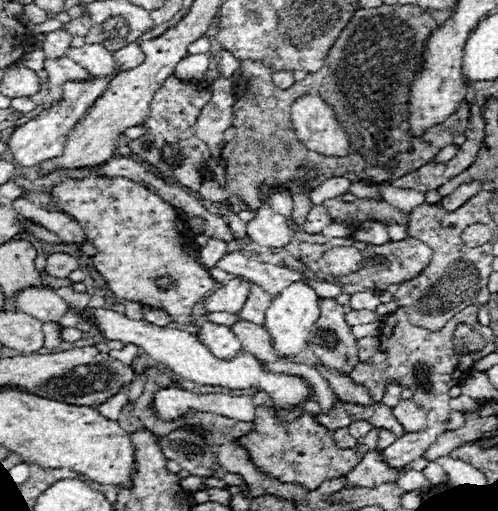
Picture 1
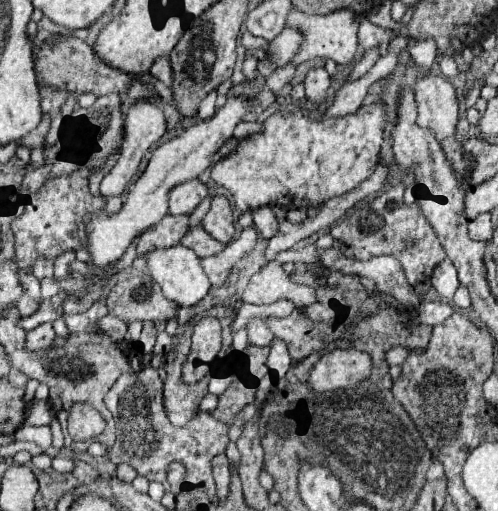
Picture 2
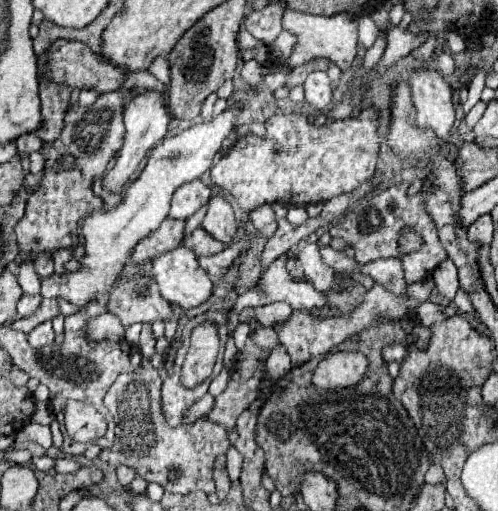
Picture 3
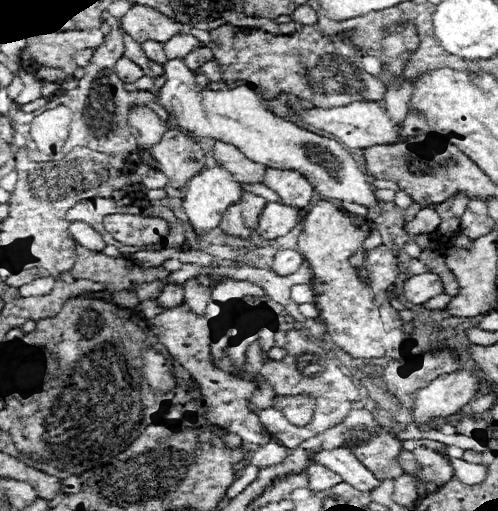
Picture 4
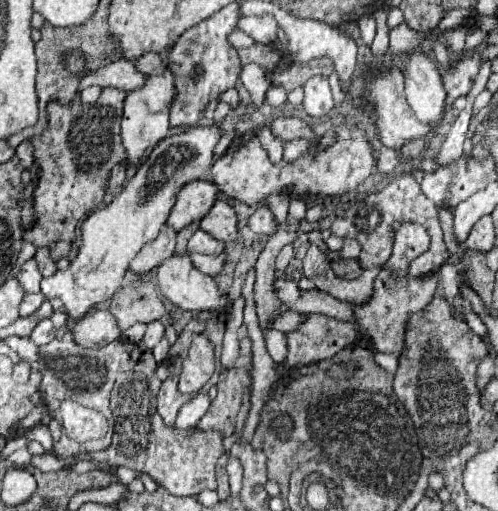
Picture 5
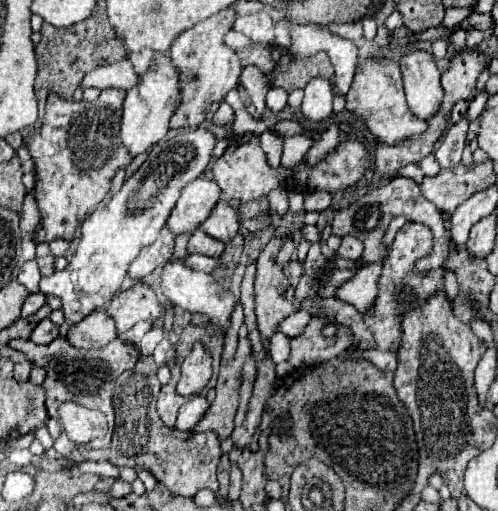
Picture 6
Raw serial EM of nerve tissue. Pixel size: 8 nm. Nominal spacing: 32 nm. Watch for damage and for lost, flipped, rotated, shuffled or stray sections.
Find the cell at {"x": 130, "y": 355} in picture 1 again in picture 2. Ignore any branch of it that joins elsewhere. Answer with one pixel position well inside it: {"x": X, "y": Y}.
{"x": 207, "y": 109}

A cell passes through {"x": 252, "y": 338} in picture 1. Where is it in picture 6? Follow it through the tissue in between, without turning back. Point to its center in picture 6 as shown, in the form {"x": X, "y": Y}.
{"x": 155, "y": 255}

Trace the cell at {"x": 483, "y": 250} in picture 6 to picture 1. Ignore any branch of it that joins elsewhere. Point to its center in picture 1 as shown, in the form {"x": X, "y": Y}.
{"x": 125, "y": 58}

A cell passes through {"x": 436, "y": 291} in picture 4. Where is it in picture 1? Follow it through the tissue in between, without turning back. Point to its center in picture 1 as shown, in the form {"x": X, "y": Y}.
{"x": 60, "y": 264}

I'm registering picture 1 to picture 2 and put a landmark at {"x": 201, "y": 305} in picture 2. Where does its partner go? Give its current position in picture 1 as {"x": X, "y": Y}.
{"x": 313, "y": 280}

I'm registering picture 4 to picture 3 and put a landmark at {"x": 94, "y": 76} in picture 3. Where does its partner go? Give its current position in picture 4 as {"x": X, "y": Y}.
{"x": 391, "y": 66}

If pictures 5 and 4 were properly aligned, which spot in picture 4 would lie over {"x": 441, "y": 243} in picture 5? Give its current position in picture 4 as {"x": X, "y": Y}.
{"x": 303, "y": 440}

